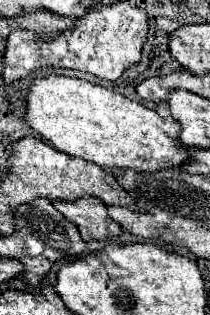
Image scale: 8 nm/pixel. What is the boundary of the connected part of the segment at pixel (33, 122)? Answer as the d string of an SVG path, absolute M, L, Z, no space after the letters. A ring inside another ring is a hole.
M58 74L32 78L24 108L24 122L56 150L94 162L104 170L118 166L152 172L174 168L188 158L178 140L180 124L174 122L172 116L162 118L156 110L146 108L140 102L132 102L114 90L80 78Z

